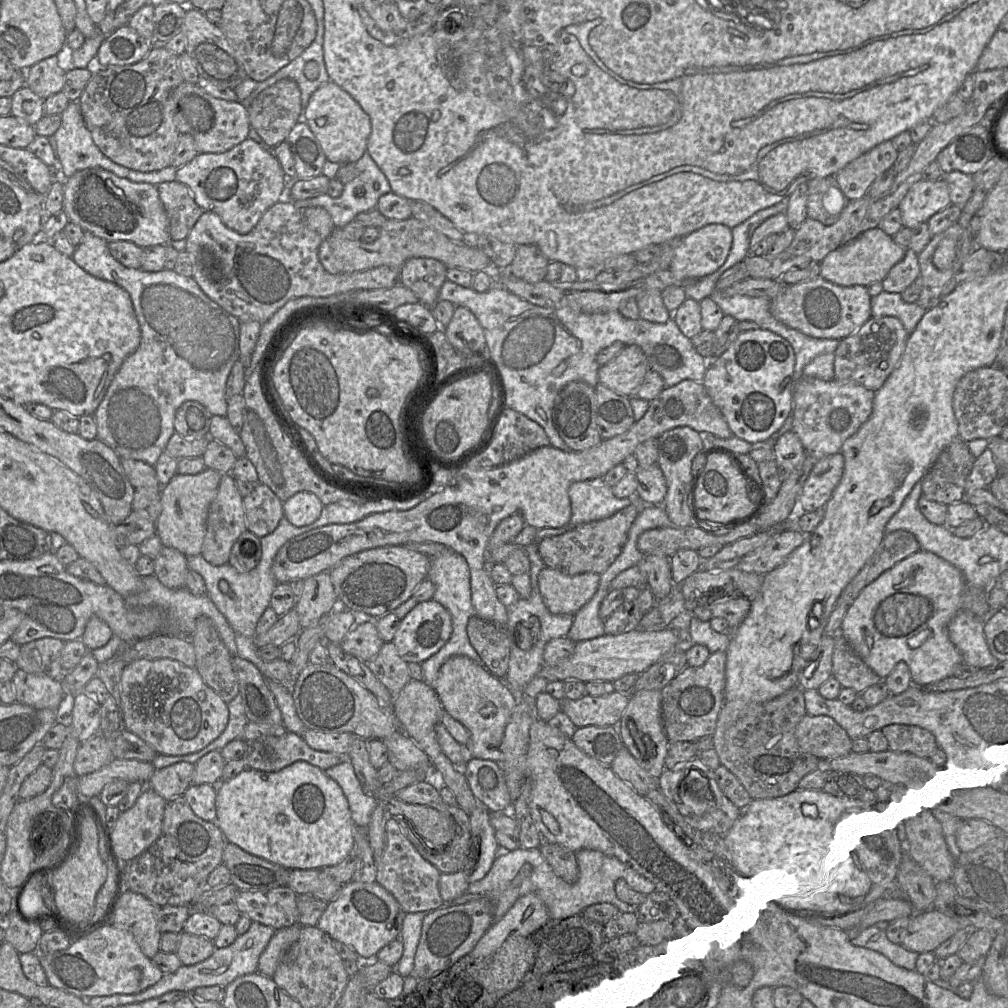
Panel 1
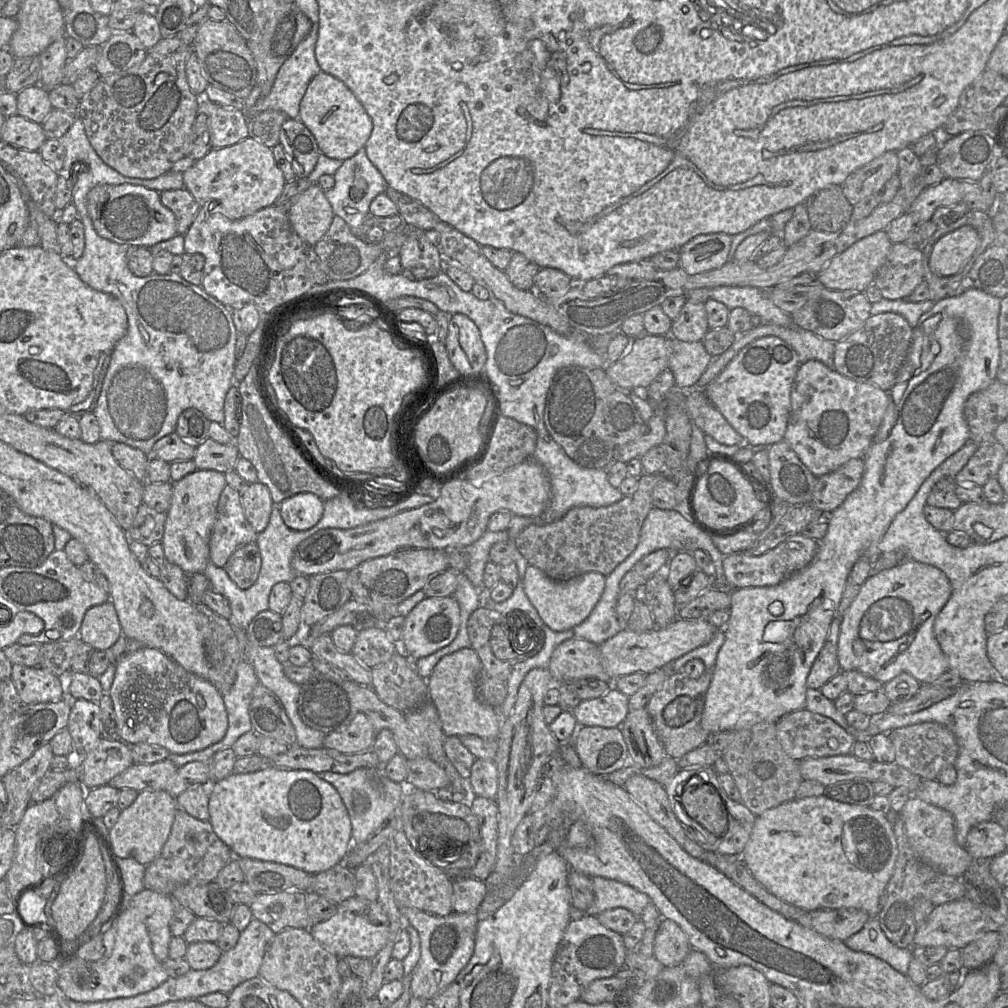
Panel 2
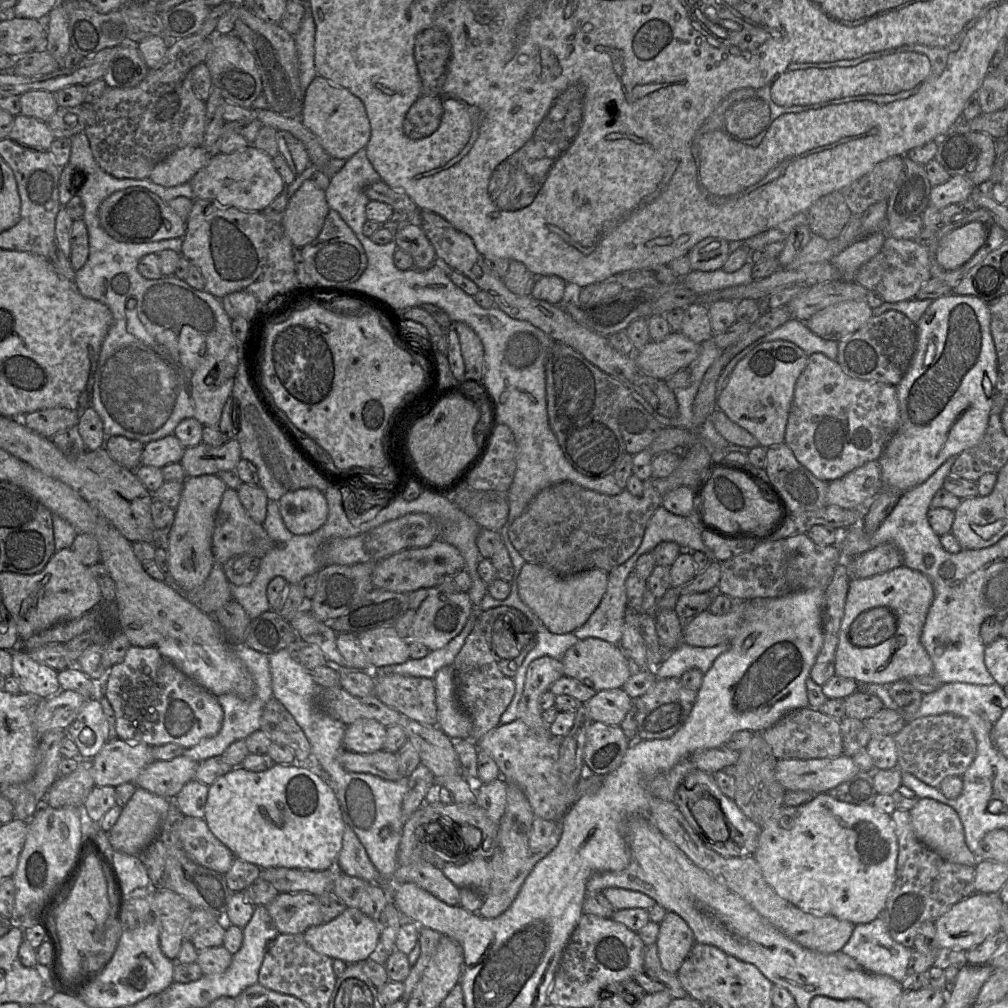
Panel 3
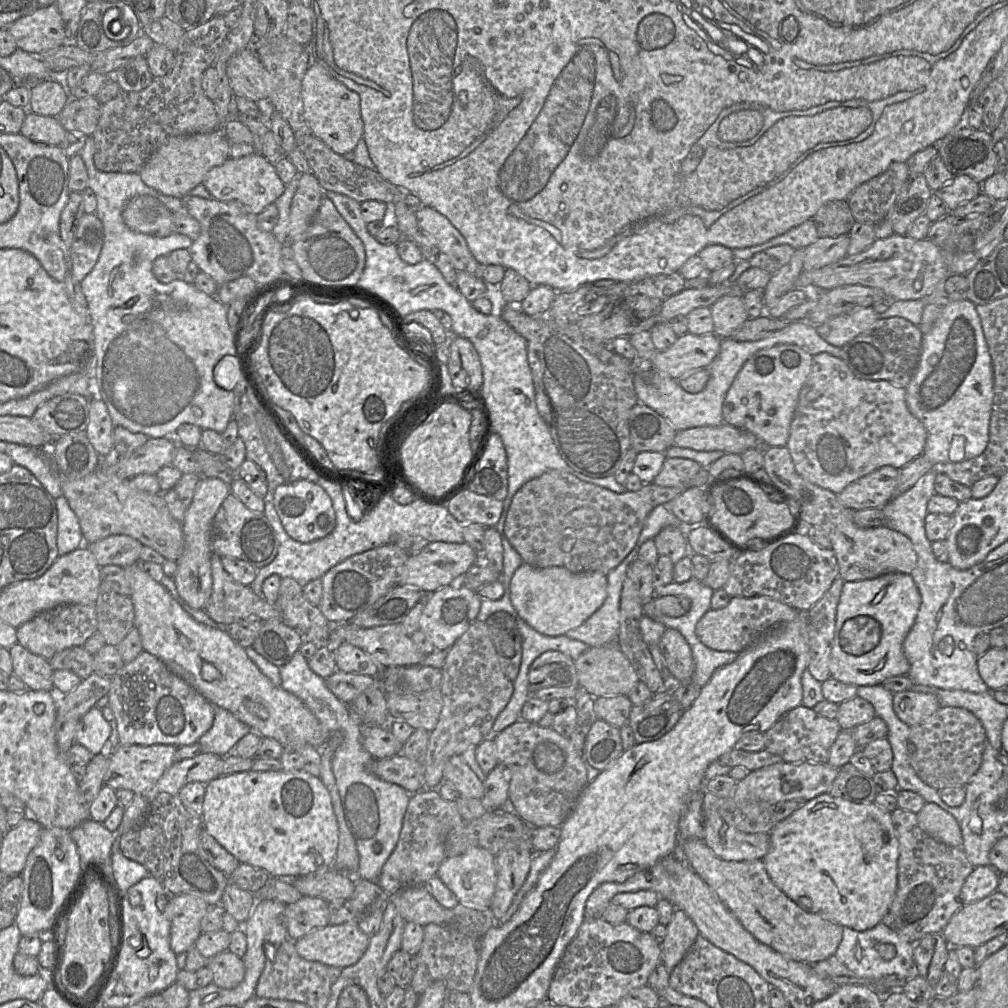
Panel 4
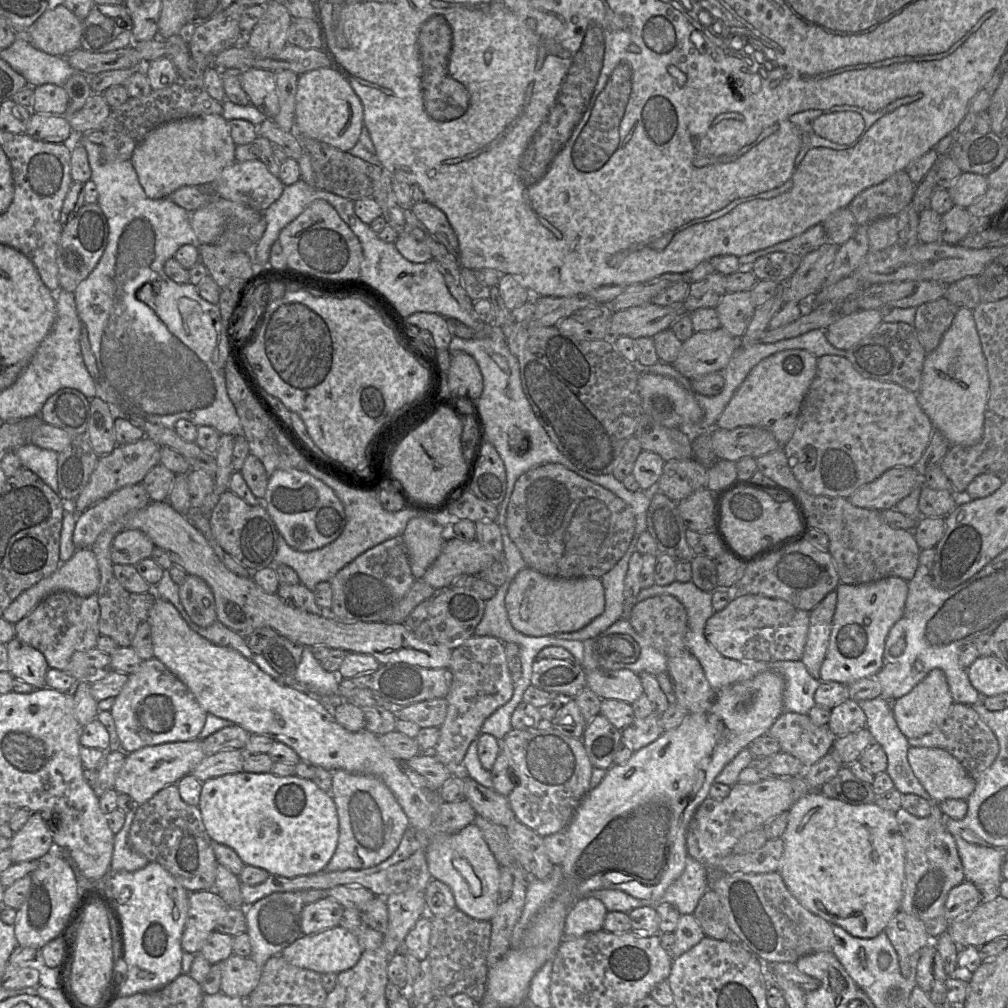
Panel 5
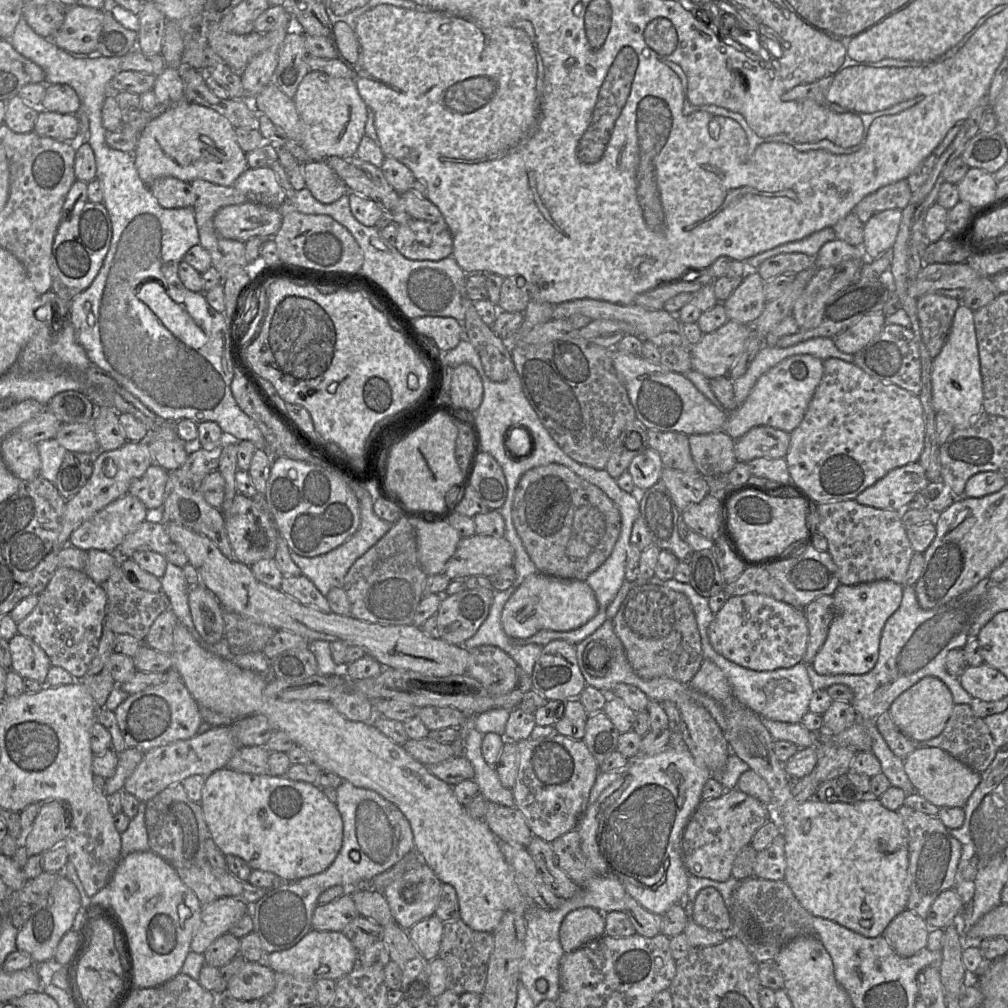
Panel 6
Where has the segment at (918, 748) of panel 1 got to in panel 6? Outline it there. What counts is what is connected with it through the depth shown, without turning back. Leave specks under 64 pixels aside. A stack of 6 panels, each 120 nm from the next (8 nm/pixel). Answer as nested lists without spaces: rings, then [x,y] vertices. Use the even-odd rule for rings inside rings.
[[[955,704],[943,732],[917,745],[918,747],[939,747],[981,774],[990,766],[996,755],[996,746],[988,726],[968,704]]]

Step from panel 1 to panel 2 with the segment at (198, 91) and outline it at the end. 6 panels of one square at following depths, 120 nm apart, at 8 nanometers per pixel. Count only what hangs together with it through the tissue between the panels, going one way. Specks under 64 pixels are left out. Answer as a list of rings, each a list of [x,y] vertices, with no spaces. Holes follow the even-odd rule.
[[[205,93],[198,96],[198,113],[207,116],[212,149],[220,149],[232,146],[241,140],[251,136],[251,127],[245,118],[245,110],[240,111],[213,103],[205,98]]]

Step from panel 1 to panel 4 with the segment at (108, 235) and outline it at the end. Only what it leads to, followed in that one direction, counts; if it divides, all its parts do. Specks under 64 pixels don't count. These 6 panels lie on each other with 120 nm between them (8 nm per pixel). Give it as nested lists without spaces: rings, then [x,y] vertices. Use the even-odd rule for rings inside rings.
[[[139,195],[133,197],[126,207],[123,210],[122,213],[123,220],[125,224],[135,232],[143,233],[143,234],[148,234],[151,236],[156,236],[156,237],[166,237],[174,233],[178,234],[184,234],[191,238],[192,240],[195,240],[198,238],[200,234],[200,225],[196,219],[194,219],[192,216],[190,216],[188,213],[185,212],[185,206],[183,204],[183,211],[179,212],[172,212],[168,208],[166,208],[160,200],[158,200],[155,197],[149,196],[149,195]]]

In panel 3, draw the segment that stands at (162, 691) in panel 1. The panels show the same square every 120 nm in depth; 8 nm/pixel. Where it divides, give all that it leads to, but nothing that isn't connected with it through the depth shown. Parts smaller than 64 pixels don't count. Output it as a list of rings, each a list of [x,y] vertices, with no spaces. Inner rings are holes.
[[[131,645],[123,661],[109,669],[105,696],[115,714],[117,738],[126,742],[142,742],[150,746],[177,744],[188,749],[203,739],[216,736],[223,724],[224,712],[218,698],[185,675],[155,648]]]

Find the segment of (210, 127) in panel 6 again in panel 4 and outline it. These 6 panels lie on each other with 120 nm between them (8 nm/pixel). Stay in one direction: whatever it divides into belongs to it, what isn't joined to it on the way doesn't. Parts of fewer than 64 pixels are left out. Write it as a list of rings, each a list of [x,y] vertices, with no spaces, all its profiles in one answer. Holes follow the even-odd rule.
[[[223,127],[203,134],[192,134],[168,138],[149,158],[139,171],[142,181],[149,187],[168,196],[184,198],[197,185],[202,184],[207,173],[214,167],[222,165],[229,158],[231,142],[225,136]]]

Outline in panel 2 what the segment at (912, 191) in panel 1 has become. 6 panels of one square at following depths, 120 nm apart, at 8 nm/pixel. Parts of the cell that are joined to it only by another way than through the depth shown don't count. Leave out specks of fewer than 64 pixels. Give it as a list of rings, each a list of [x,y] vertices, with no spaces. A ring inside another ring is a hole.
[[[945,177],[940,183],[926,187],[910,207],[916,223],[932,219],[939,207],[952,206],[962,202],[960,181]]]

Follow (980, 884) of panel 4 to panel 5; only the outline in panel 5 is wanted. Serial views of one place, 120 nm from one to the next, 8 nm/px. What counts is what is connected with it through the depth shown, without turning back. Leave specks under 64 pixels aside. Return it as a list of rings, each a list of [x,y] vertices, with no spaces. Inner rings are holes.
[[[964,880],[948,893],[944,905],[945,916],[952,922],[972,912],[981,902],[981,894],[976,886]]]

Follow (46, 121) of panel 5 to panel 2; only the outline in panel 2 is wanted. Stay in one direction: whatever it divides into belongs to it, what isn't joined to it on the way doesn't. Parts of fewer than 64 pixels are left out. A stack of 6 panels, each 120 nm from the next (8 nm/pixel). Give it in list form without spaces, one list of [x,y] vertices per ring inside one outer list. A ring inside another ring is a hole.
[[[16,114],[6,118],[1,140],[18,149],[38,151],[47,138],[41,124]]]

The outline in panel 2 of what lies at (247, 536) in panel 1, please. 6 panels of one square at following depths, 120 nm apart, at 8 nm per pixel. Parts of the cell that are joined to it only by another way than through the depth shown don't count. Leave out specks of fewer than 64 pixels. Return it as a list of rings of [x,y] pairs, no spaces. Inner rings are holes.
[[[252,542],[237,548],[223,568],[240,589],[251,587],[261,568],[261,554],[257,543]]]

